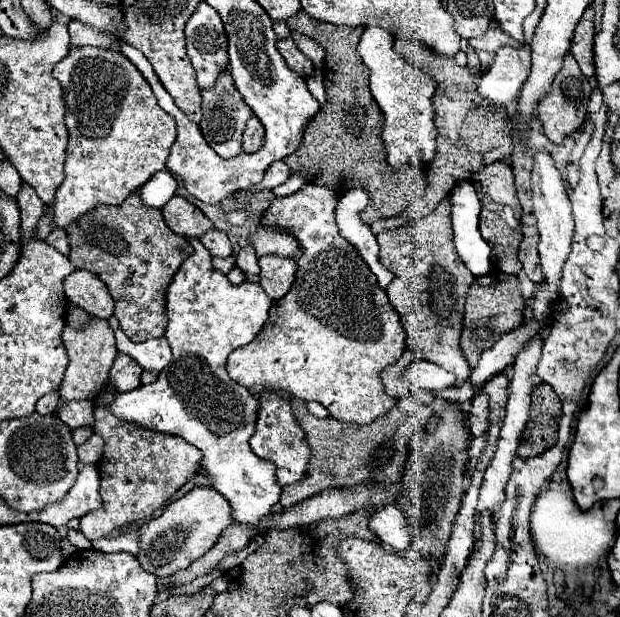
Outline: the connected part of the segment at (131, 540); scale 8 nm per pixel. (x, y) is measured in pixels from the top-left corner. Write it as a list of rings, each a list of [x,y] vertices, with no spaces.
[[[136,530],[122,534],[118,538],[102,538],[96,548],[100,552],[130,552],[130,554],[138,554],[138,534]]]

